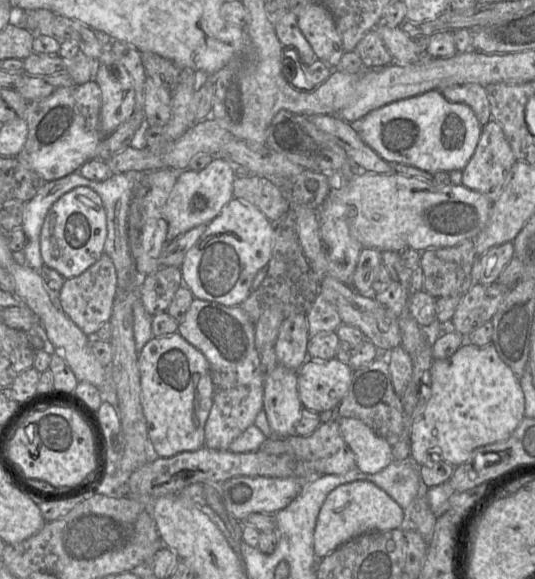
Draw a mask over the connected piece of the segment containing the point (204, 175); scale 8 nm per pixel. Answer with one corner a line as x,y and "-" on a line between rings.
213,158
203,170
195,172
186,169
178,179
164,206
164,219
168,224
167,242
183,235
199,225
207,225
219,215
222,208
234,197
233,182
236,174
224,159

